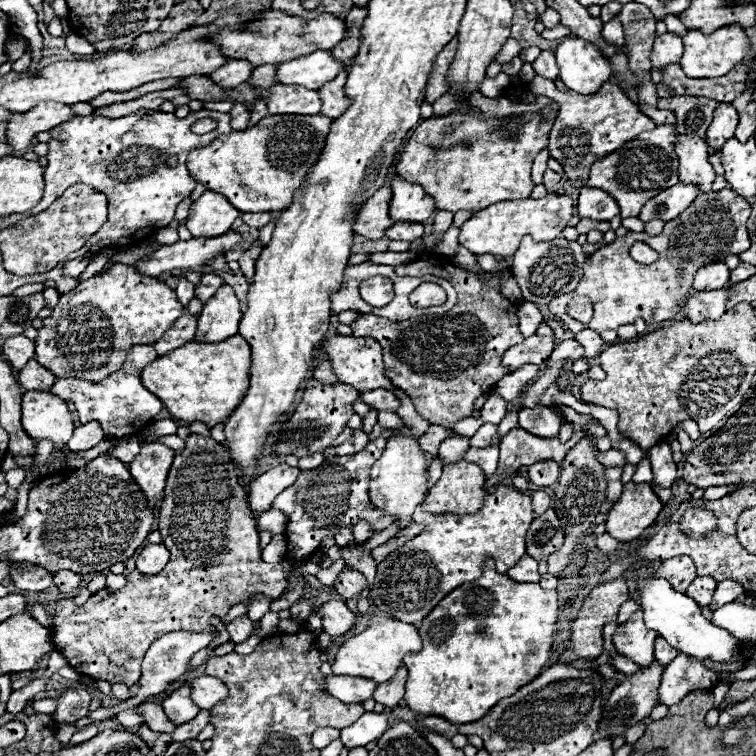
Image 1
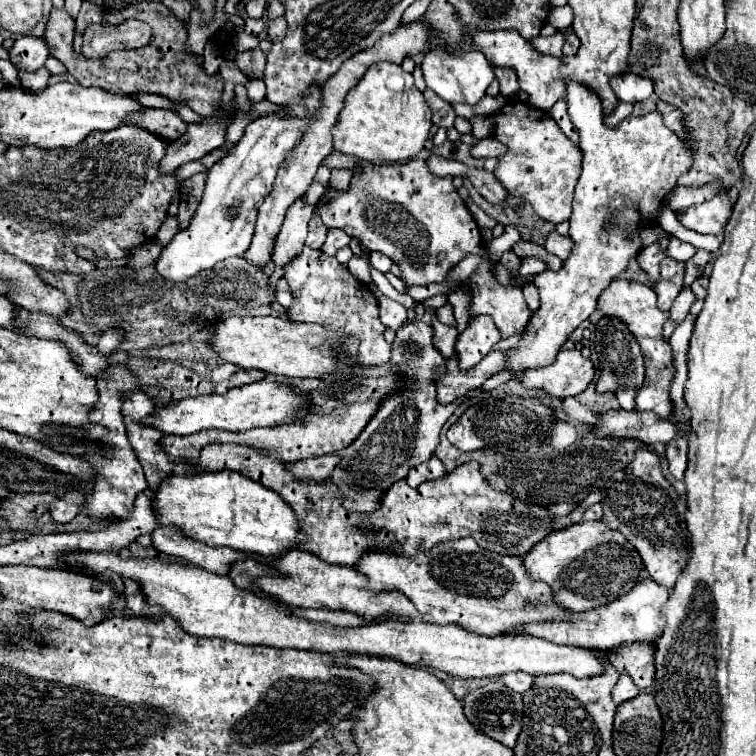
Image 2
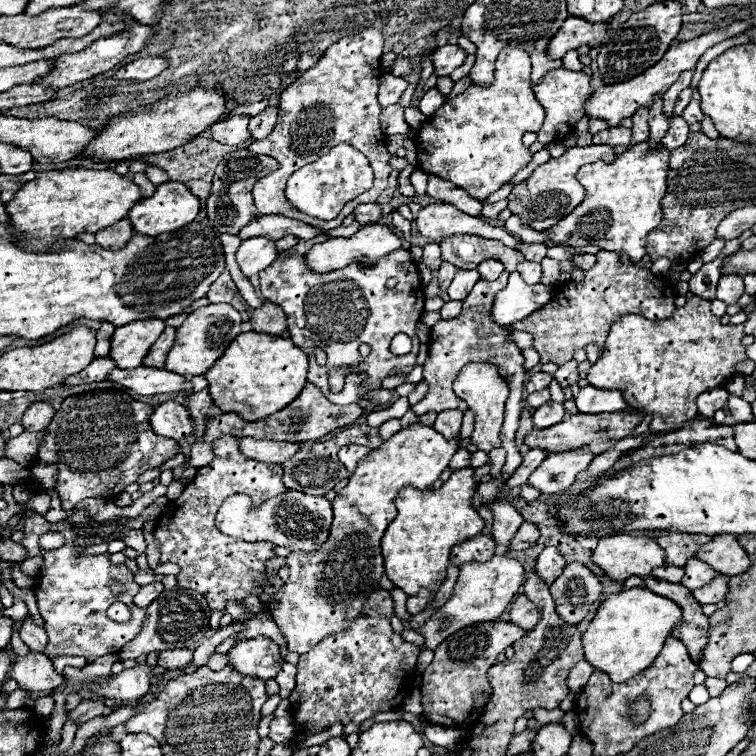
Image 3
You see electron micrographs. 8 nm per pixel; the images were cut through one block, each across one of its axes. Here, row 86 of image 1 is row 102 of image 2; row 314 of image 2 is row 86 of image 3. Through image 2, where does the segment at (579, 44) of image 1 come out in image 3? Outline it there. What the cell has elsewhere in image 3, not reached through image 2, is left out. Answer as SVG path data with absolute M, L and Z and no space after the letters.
M566 68L550 70L544 78L540 78L540 82L536 86L532 86L532 90L536 94L536 100L546 110L546 120L538 132L538 142L542 142L542 144L560 142L560 138L566 138L574 130L574 124L580 118L584 118L584 102L592 94L590 76L586 76L584 72L572 72Z

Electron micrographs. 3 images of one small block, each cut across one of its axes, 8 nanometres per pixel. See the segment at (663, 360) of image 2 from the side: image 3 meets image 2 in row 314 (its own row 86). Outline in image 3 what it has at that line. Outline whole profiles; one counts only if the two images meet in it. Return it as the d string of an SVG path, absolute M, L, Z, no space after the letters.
M740 20L740 22L734 22L726 28L720 28L720 30L712 30L712 32L706 32L694 40L688 40L688 42L678 42L674 46L670 46L670 50L664 54L664 58L654 64L652 68L648 68L648 72L628 80L628 82L620 82L620 84L612 84L612 86L602 86L598 88L590 100L586 100L586 116L590 118L604 118L608 120L610 126L618 126L620 120L624 118L630 118L640 106L652 106L652 100L656 94L664 94L672 82L676 82L676 78L680 76L680 72L686 72L686 70L694 70L698 60L702 58L702 54L712 48L714 44L718 42L724 42L728 38L734 38L736 34L742 34L750 28L750 24L746 20Z

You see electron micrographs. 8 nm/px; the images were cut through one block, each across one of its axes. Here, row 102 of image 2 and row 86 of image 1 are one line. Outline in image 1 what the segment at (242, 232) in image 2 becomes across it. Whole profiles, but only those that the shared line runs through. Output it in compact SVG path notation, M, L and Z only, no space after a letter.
M316 50L304 58L282 62L276 66L276 82L280 84L300 84L312 90L318 90L340 70L346 70L344 64L336 62L328 50Z

